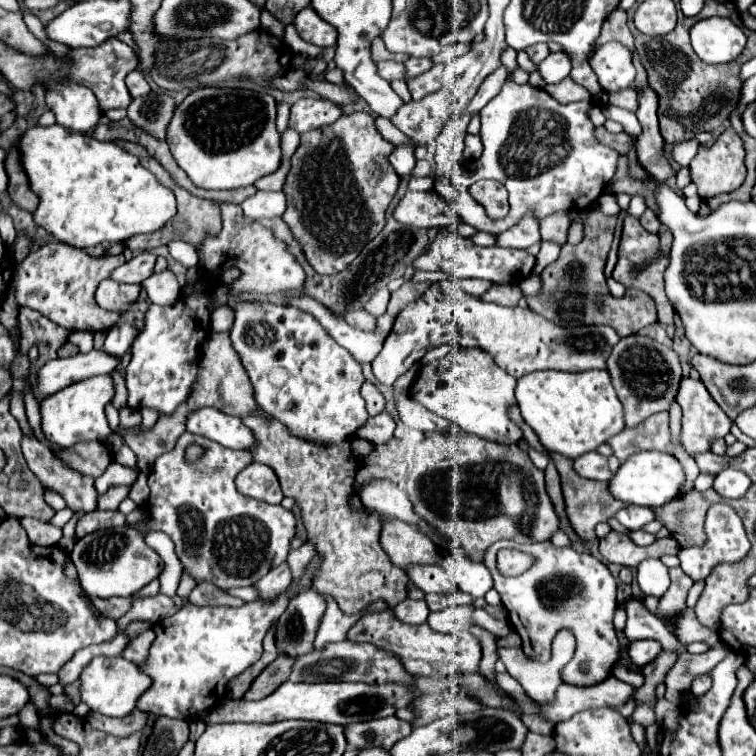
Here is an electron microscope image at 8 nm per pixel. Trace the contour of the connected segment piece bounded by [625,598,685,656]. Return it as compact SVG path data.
M631 598L627 602L627 626L625 636L629 644L635 640L657 640L667 652L675 652L681 656L685 652L685 646L671 636L671 632L665 628L665 624L651 612L647 612L641 604L643 598Z

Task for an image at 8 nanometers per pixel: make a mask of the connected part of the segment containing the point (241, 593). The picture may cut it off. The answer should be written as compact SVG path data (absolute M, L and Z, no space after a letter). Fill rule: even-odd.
M249 586L249 588L233 588L233 590L227 590L231 596L237 596L237 598L241 598L241 600L245 600L245 602L249 602L249 600L255 600L257 598L257 588L255 586Z

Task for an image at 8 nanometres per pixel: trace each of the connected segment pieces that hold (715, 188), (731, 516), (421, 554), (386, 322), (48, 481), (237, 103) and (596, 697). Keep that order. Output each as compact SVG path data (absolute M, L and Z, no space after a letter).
M727 128L709 148L699 148L697 156L691 160L689 170L691 170L691 180L697 184L699 188L699 196L701 198L711 198L715 194L723 194L723 192L733 192L737 190L743 180L745 180L745 150L743 150L743 142L737 136L737 132L733 128Z
M713 504L709 508L707 520L705 520L705 532L707 532L707 542L703 546L681 548L679 554L677 554L679 560L681 560L683 572L689 574L693 580L707 578L709 570L715 564L719 564L719 562L737 562L737 560L741 560L749 552L749 540L745 536L743 522L737 516L737 512L733 512L733 508L729 504Z
M385 516L381 526L381 548L399 568L409 564L443 564L431 538L427 538L417 526L391 516Z
M311 296L293 298L293 300L289 300L289 304L295 306L295 308L301 308L301 310L313 314L313 316L317 316L317 320L321 320L325 330L343 348L347 348L353 354L353 358L359 360L359 364L361 362L371 362L381 352L383 340L385 340L385 336L389 334L389 330L393 326L393 318L389 314L385 314L385 316L381 316L377 320L377 332L361 332L361 330L351 328L345 320L333 316L333 312L323 308L323 304L319 304Z
M23 438L23 456L29 464L29 470L41 480L45 488L51 488L63 496L67 508L73 512L93 512L97 508L97 490L95 480L81 476L65 468L51 452L51 448L35 438Z
M199 88L193 90L177 108L167 124L167 144L177 166L189 176L197 188L227 190L239 188L237 184L255 184L261 176L267 176L279 168L281 162L281 136L275 130L277 104L267 92L253 92L241 88Z
M609 676L609 680L593 688L573 688L569 684L561 684L561 688L557 690L557 700L549 704L549 708L539 706L539 710L547 720L557 724L561 720L569 720L581 710L619 708L629 702L633 694L635 688L627 682L617 680L615 676Z

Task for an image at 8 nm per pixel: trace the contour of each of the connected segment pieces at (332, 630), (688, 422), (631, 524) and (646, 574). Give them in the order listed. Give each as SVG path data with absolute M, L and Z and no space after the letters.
M322 594L327 600L327 608L321 622L321 628L317 632L317 640L315 640L315 648L325 648L329 642L339 642L345 640L345 634L349 630L349 626L355 624L357 618L361 618L361 614L357 616L345 616L339 612L337 604L332 596Z
M683 378L679 392L677 392L677 402L683 410L683 418L681 418L681 436L679 436L679 444L685 448L685 452L689 456L697 456L703 452L711 450L713 440L723 438L729 428L731 428L731 420L729 416L715 404L715 400L709 396L707 388L701 384L701 380L693 380L693 378Z
M625 506L623 510L617 512L615 516L625 528L629 530L639 530L645 524L655 520L655 512L651 508L641 508L641 506Z
M643 560L637 568L637 582L645 596L663 596L669 588L669 568L659 560Z

